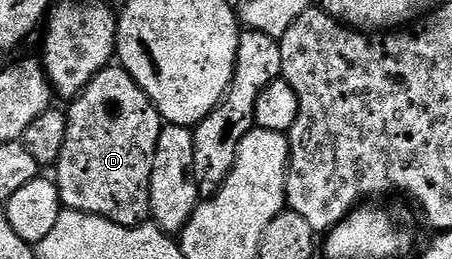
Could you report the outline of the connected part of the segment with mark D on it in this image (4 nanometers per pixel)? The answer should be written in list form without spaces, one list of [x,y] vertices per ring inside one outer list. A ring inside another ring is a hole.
[[[125,68],[99,70],[67,108],[67,138],[63,138],[63,154],[55,165],[62,205],[70,212],[86,212],[124,228],[146,223],[150,219],[151,170],[162,127],[159,110]]]

